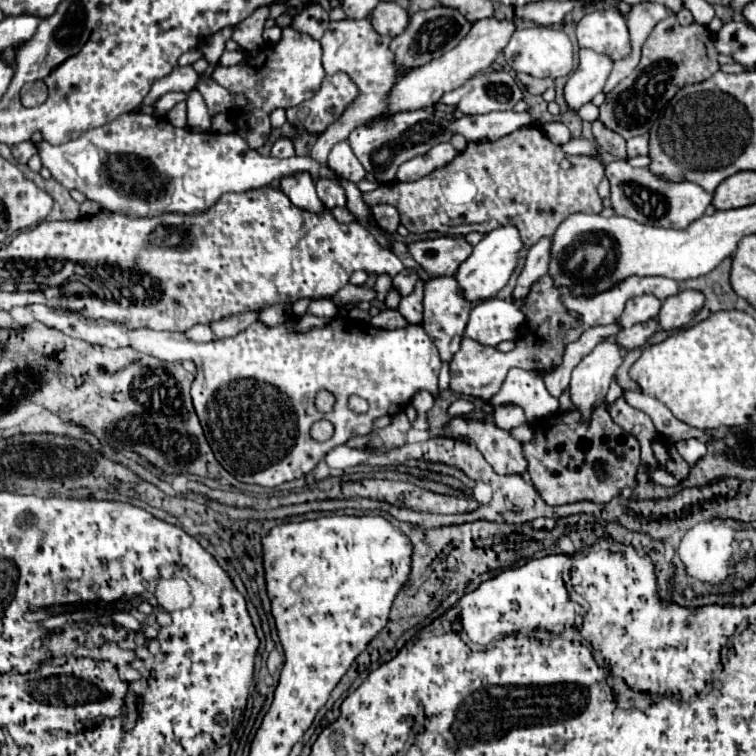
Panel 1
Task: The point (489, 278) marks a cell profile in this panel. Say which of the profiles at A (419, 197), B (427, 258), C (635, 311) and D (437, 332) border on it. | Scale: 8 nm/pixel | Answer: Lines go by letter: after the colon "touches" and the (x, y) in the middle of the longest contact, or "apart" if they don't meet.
A: touches (517, 230)
B: touches (465, 259)
C: apart
D: touches (462, 289)

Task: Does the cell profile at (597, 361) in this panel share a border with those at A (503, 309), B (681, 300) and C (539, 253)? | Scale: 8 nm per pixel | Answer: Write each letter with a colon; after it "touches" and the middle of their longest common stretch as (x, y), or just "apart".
A: apart
B: apart
C: apart

